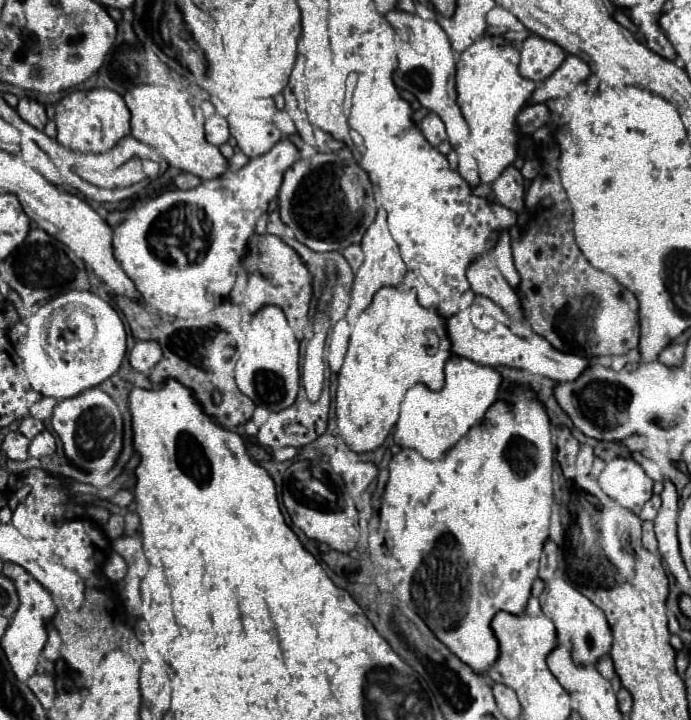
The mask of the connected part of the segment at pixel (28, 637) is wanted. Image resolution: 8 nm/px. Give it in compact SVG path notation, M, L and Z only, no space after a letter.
M5 564L3 574L15 582L19 598L21 598L21 606L19 606L13 622L9 624L7 632L1 638L1 648L5 650L9 666L13 668L13 674L17 676L17 680L25 682L37 670L41 650L43 650L43 646L47 642L47 634L45 634L47 630L45 630L45 624L43 624L43 616L53 616L55 614L55 604L53 604L51 594L35 578L31 578L21 566Z

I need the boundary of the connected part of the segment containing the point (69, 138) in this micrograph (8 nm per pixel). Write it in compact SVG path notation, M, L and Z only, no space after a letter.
M111 88L93 90L73 90L55 104L55 124L57 142L65 148L79 152L103 152L115 146L123 136L129 134L129 114L127 106Z

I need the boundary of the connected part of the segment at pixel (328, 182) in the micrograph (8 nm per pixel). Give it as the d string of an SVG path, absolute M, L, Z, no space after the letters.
M315 154L311 158L299 158L283 176L279 188L279 216L293 230L295 238L313 252L337 252L361 240L363 210L353 210L347 202L347 194L341 188L341 176L345 162L339 154Z

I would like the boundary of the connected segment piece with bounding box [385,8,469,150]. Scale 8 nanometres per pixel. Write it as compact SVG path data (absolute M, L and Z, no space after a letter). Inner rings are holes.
M393 8L385 14L385 18L397 30L395 42L399 44L399 50L395 54L397 68L393 70L393 84L399 90L411 92L423 108L435 112L441 118L441 122L445 124L447 140L449 140L451 148L453 150L459 148L463 142L467 142L469 128L465 124L465 118L461 116L459 106L455 104L455 86L453 86L455 56L453 56L453 48L447 40L447 34L443 32L443 28L439 26L437 20L423 20L413 12ZM411 34L413 34L413 42L411 42Z

